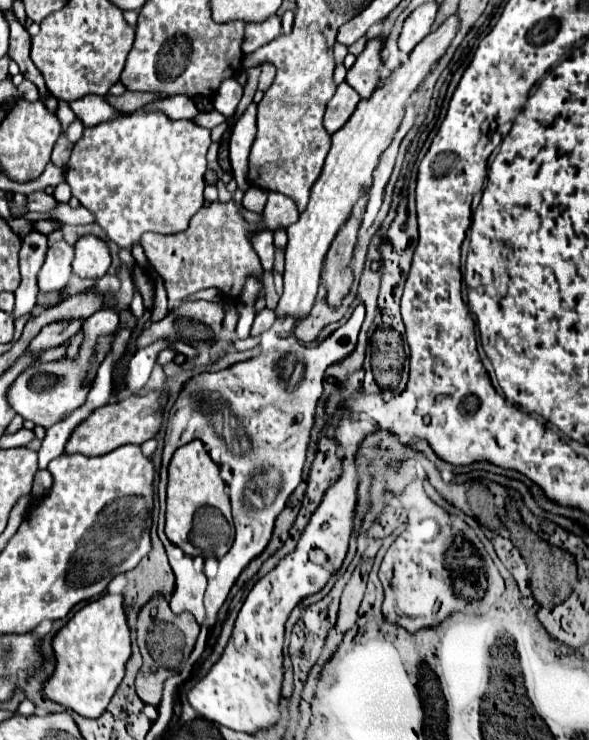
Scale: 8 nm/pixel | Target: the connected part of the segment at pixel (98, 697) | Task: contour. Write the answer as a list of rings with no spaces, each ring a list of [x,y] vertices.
[[[105,593],[79,609],[53,639],[57,665],[53,677],[45,683],[47,699],[69,707],[83,717],[101,717],[123,681],[125,665],[131,657],[129,633],[123,595]]]

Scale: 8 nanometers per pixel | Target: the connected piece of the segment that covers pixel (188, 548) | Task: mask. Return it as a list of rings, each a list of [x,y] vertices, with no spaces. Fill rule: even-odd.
[[[195,439],[185,447],[177,449],[169,465],[165,535],[173,545],[183,549],[187,555],[205,559],[207,555],[213,555],[217,547],[229,547],[231,533],[233,533],[233,521],[231,521],[227,487],[219,477],[219,467],[211,461],[203,443]],[[221,529],[229,529],[229,537],[223,537]]]

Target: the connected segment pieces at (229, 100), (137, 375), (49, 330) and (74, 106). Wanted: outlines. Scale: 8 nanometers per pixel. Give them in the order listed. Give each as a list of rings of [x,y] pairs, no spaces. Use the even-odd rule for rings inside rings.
[[[225,79],[217,91],[213,107],[229,119],[229,117],[233,117],[241,97],[243,97],[243,87],[235,79]]]
[[[161,339],[161,341],[155,341],[153,345],[145,347],[145,349],[139,349],[133,359],[129,361],[129,377],[127,377],[127,389],[133,393],[133,395],[139,395],[143,385],[147,383],[151,371],[153,371],[153,365],[157,361],[157,355],[167,349],[167,345],[171,345],[173,339]]]
[[[51,323],[39,331],[39,335],[29,343],[29,353],[41,353],[59,345],[65,345],[71,335],[75,335],[81,329],[83,323]]]
[[[87,95],[81,101],[72,101],[68,104],[76,117],[83,121],[85,127],[93,127],[117,115],[123,115],[121,111],[113,109],[105,97],[97,97],[97,95]]]

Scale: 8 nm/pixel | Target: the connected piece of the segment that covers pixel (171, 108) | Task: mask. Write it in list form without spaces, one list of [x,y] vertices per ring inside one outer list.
[[[175,95],[169,99],[153,101],[141,109],[143,111],[163,111],[169,119],[193,119],[199,113],[195,103],[185,95]]]

